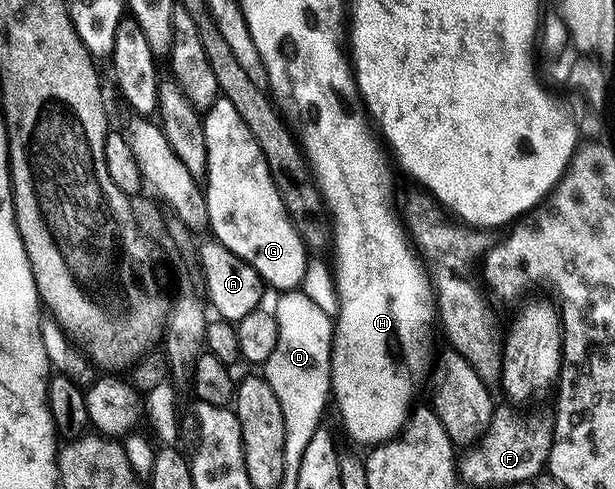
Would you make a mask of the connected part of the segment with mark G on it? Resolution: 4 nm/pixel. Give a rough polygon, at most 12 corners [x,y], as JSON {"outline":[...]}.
{"outline":[[224,98],[202,113],[209,232],[268,289],[309,252]]}

